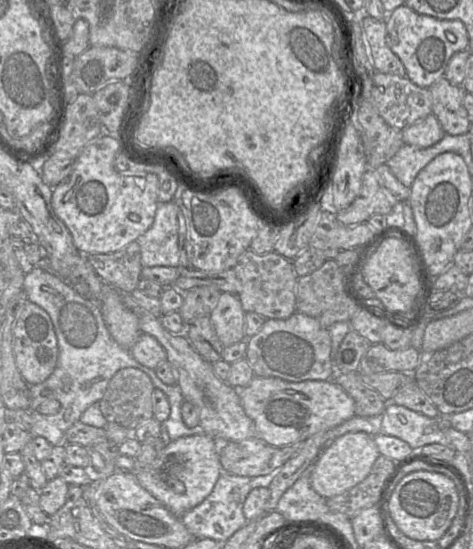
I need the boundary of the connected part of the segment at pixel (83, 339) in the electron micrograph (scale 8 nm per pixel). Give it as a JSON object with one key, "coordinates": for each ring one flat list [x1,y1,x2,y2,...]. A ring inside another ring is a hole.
{"coordinates":[[39,266,25,274,23,291,29,302,40,306,50,315,58,344,58,359,53,373,45,381,29,385,30,405,27,411,33,419,30,434,47,439,52,446,60,445,65,432,79,422,80,416,89,406,99,402,110,379,123,368,141,370,149,377,154,388,167,396,171,411,169,418,161,422,164,439,172,441,180,437,203,434,199,425,189,428,183,422,181,406,184,399,179,388,163,383,153,369,137,362,129,351,122,349,113,340,98,302,85,299,58,276],[48,400,56,400,60,404,59,410,53,415,44,415,38,411,39,406]]}

